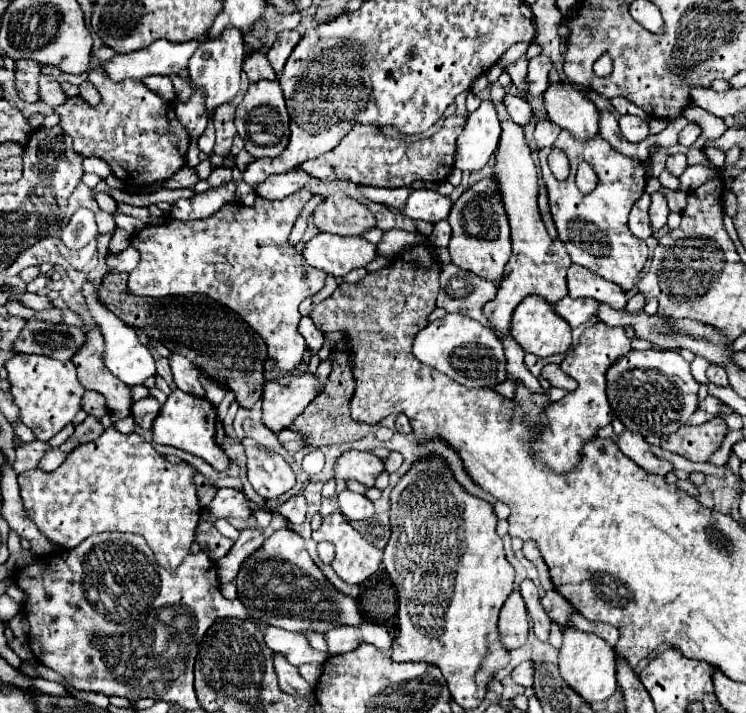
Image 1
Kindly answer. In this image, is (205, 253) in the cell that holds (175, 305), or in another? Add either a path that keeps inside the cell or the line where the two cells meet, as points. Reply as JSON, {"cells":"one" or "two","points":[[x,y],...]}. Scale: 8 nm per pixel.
{"cells":"two","points":[[128,278],[129,292],[137,296],[161,299],[174,295],[202,294],[213,298],[219,304],[223,304],[223,306],[235,312]]}

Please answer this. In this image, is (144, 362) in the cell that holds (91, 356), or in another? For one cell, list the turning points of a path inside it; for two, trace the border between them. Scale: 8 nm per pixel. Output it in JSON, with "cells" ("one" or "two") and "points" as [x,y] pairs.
{"cells":"two","points":[[99,329],[105,339],[105,366],[122,383],[130,387]]}

